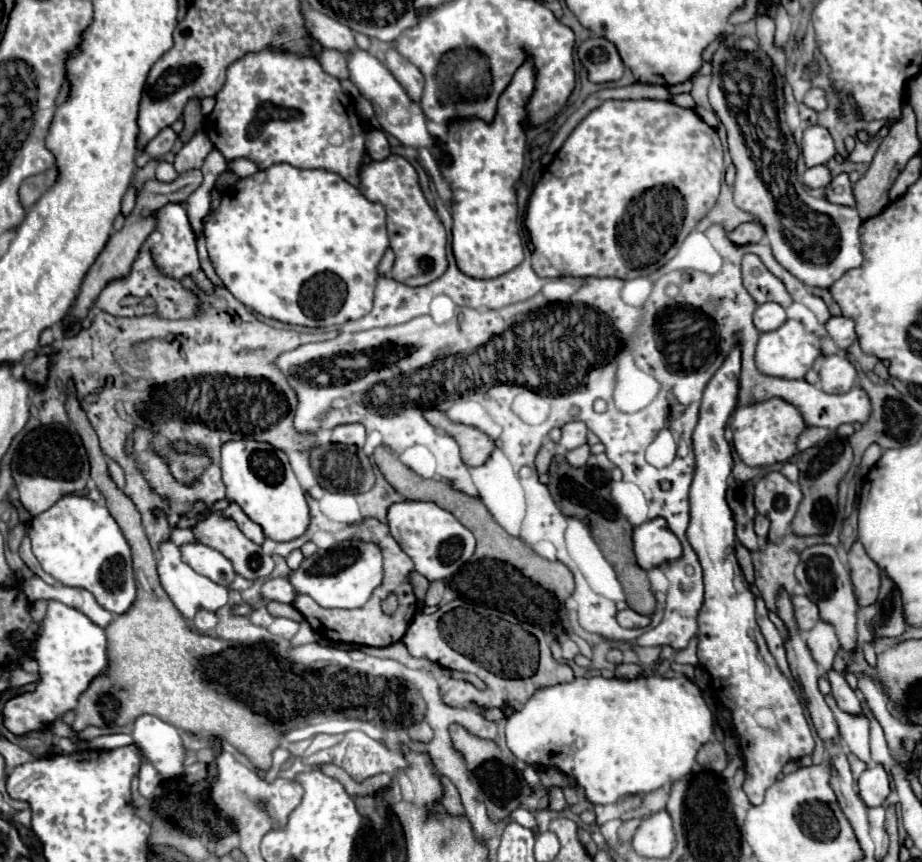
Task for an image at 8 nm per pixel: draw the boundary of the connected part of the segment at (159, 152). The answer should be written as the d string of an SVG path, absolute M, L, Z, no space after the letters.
M164 128L148 146L142 154L136 156L136 166L142 168L150 158L162 158L166 152L170 152L174 140L178 138L178 134L172 128Z

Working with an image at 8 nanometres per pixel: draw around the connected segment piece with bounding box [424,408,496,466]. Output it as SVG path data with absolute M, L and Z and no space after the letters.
M438 408L424 410L424 416L434 428L444 430L452 438L456 438L456 442L460 446L460 452L462 452L462 460L468 466L482 466L496 448L494 440L488 434L484 434L482 430L478 430L474 426L466 426L466 424L450 420Z

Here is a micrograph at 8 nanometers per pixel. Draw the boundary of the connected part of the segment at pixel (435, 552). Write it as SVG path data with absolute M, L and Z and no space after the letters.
M404 500L388 508L388 526L400 548L412 558L416 572L434 580L450 578L462 564L466 564L476 548L476 540L468 528L464 528L450 512L442 510L434 502Z

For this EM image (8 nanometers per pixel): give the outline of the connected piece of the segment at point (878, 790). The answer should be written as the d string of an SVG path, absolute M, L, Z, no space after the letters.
M874 764L874 768L864 770L858 778L858 790L866 806L882 806L886 796L890 794L890 782L884 766Z

